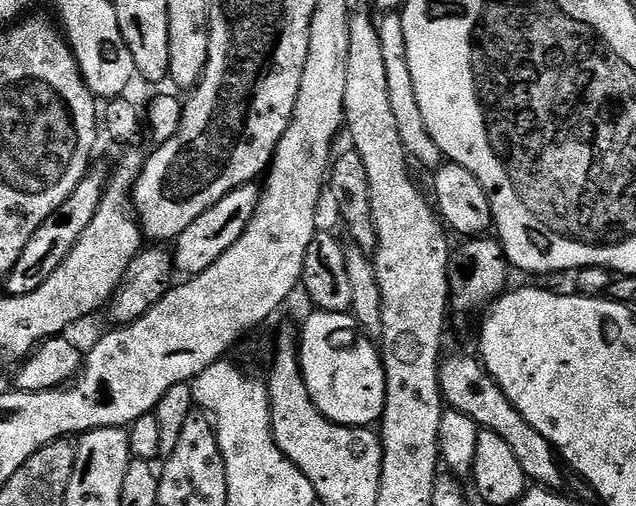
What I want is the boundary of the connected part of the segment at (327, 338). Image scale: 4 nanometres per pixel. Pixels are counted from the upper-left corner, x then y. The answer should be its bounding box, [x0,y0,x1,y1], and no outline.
[298,311,385,426]

